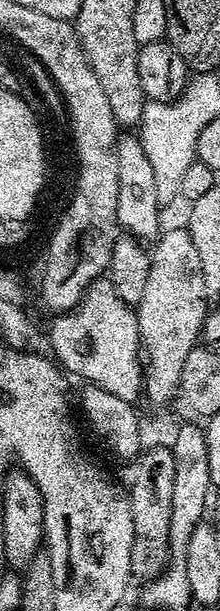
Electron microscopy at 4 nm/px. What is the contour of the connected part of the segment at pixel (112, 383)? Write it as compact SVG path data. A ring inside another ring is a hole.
M109 278L95 279L86 288L82 299L70 311L55 314L48 328L49 350L53 358L60 364L63 372L71 371L74 375L86 379L87 384L108 389L112 397L120 397L124 401L134 403L137 395L144 391L144 363L140 358L140 344L138 342L138 316L135 308L124 302L116 293Z

